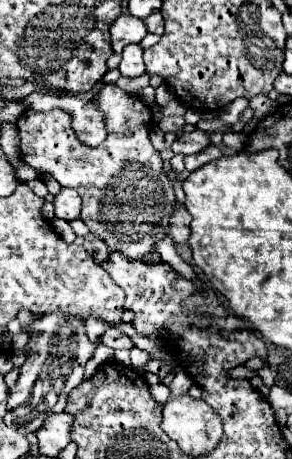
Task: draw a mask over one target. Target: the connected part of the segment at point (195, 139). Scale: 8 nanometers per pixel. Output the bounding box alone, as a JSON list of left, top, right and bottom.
[173,129,209,155]

